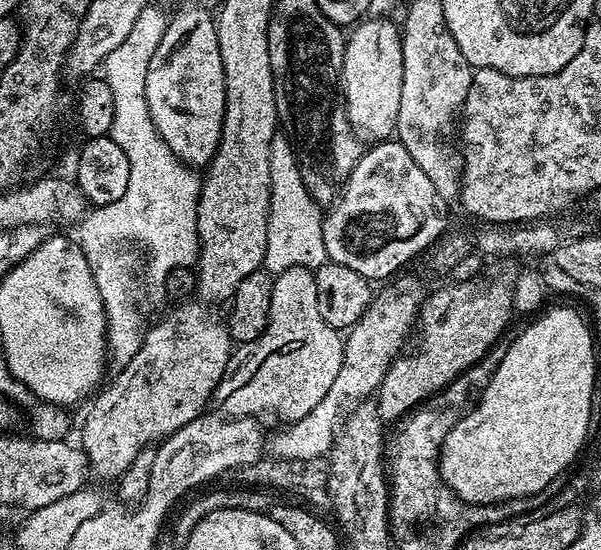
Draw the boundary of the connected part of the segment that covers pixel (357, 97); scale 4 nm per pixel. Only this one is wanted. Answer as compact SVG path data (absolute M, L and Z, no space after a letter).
M368 19L358 22L350 30L354 31L348 32L339 94L345 115L358 136L365 141L385 141L397 129L399 93L403 93L403 53L396 22L393 24L389 19Z

